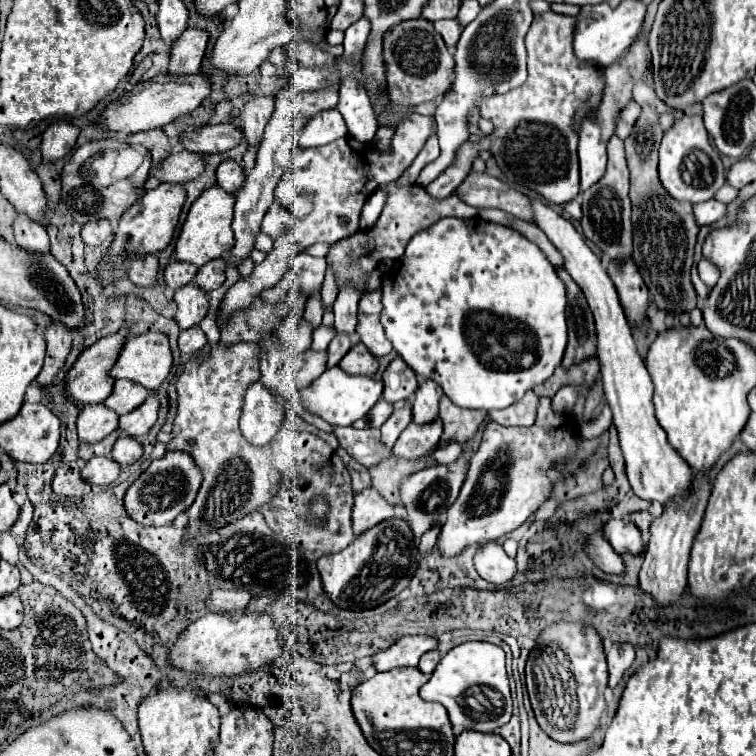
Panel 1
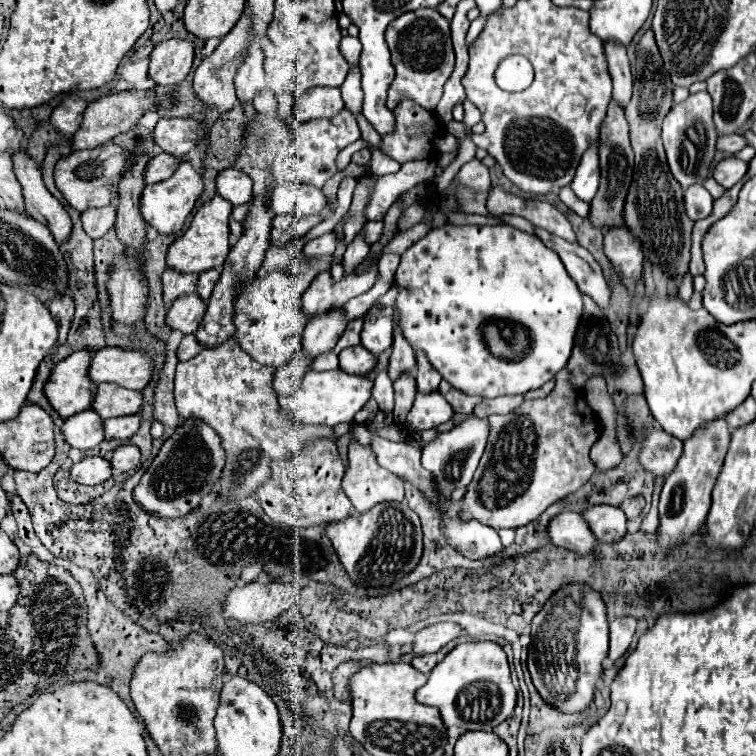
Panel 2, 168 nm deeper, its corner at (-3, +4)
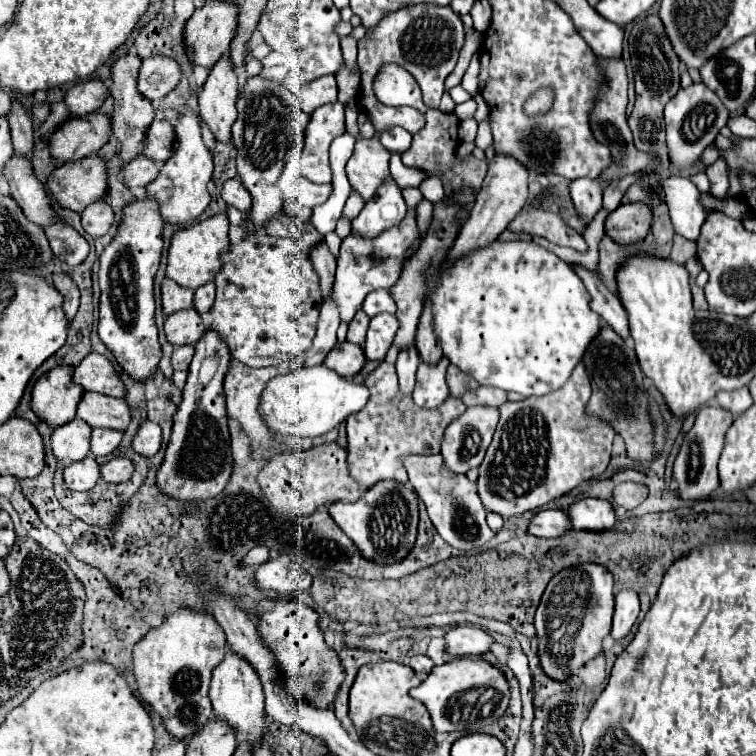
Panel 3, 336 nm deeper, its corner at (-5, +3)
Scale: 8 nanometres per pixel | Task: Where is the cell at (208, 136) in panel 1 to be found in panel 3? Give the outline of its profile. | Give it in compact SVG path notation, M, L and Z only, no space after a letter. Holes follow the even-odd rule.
M155 119L145 135L145 151L143 155L153 161L165 163L173 155L175 145L175 129L167 119Z

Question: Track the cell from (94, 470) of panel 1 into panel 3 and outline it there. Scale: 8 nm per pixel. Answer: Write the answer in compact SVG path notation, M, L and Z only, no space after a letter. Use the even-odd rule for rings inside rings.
M85 457L79 463L65 467L65 485L73 491L89 491L101 479L101 467L93 457Z

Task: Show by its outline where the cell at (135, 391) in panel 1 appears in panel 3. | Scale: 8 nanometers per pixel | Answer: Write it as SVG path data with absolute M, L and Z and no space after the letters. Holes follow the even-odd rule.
M89 391L83 395L83 401L77 407L77 417L87 421L91 427L127 429L131 421L131 411L123 397L109 397Z

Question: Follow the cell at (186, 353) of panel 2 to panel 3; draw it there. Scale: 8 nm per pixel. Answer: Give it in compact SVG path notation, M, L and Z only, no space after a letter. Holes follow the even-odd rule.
M191 345L175 347L175 353L173 353L173 357L171 357L173 369L189 369L191 359L193 359L193 347L191 347Z

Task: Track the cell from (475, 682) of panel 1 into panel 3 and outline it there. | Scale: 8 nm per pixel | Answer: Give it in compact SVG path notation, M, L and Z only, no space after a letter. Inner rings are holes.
M455 657L449 663L433 667L429 677L419 687L411 689L411 697L427 707L437 733L459 731L463 735L471 735L481 733L483 725L491 725L505 713L511 701L511 691L505 673L487 659Z

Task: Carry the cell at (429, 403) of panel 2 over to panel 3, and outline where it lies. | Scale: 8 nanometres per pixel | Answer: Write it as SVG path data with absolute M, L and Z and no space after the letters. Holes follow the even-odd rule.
M441 359L439 365L419 365L413 401L421 409L439 409L445 403L449 395L449 389L445 383L447 365L449 365L447 359Z

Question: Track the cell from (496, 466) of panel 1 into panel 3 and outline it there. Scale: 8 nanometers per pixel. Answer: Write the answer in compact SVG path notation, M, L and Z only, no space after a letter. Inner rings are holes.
M579 363L561 389L543 397L527 397L525 401L519 403L507 401L507 405L499 407L501 419L493 435L493 441L487 449L487 455L479 467L479 479L477 479L479 489L477 493L487 511L497 513L503 519L511 519L515 515L523 515L525 511L533 511L553 499L559 499L561 495L569 493L583 481L603 475L603 471L609 465L615 429L603 419L593 417L585 411L589 397L591 397L589 377L583 363Z

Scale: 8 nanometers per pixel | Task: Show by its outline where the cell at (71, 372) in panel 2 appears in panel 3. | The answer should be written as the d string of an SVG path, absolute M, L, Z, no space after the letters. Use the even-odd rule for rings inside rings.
M59 365L35 383L31 407L45 423L63 425L75 419L83 393L83 387L73 381L73 367Z

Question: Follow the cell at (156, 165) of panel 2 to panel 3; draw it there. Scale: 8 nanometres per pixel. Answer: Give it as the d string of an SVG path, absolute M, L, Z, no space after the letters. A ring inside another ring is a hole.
M141 155L135 161L127 163L121 173L123 173L125 185L135 191L135 189L143 189L151 181L155 181L155 177L159 175L159 171L161 171L161 165L159 163L155 163L153 159Z

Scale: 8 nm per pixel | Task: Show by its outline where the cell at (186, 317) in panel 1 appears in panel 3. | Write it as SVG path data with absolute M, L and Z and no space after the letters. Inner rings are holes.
M193 307L171 313L165 319L165 335L173 345L195 345L203 333L205 325Z

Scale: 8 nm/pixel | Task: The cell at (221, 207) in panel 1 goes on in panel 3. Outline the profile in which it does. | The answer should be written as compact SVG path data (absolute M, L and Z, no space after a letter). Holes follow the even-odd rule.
M225 213L213 215L205 221L195 223L193 227L187 227L171 237L171 247L169 247L169 265L167 265L167 277L179 283L181 287L191 287L197 289L205 285L207 281L213 281L215 275L223 267L221 253L229 251L229 237L227 237L229 221Z

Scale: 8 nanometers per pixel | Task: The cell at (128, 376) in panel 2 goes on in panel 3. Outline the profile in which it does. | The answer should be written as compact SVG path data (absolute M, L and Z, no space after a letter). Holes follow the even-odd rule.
M89 353L77 367L73 381L83 385L85 391L99 391L111 397L125 397L127 387L113 363L99 353Z

